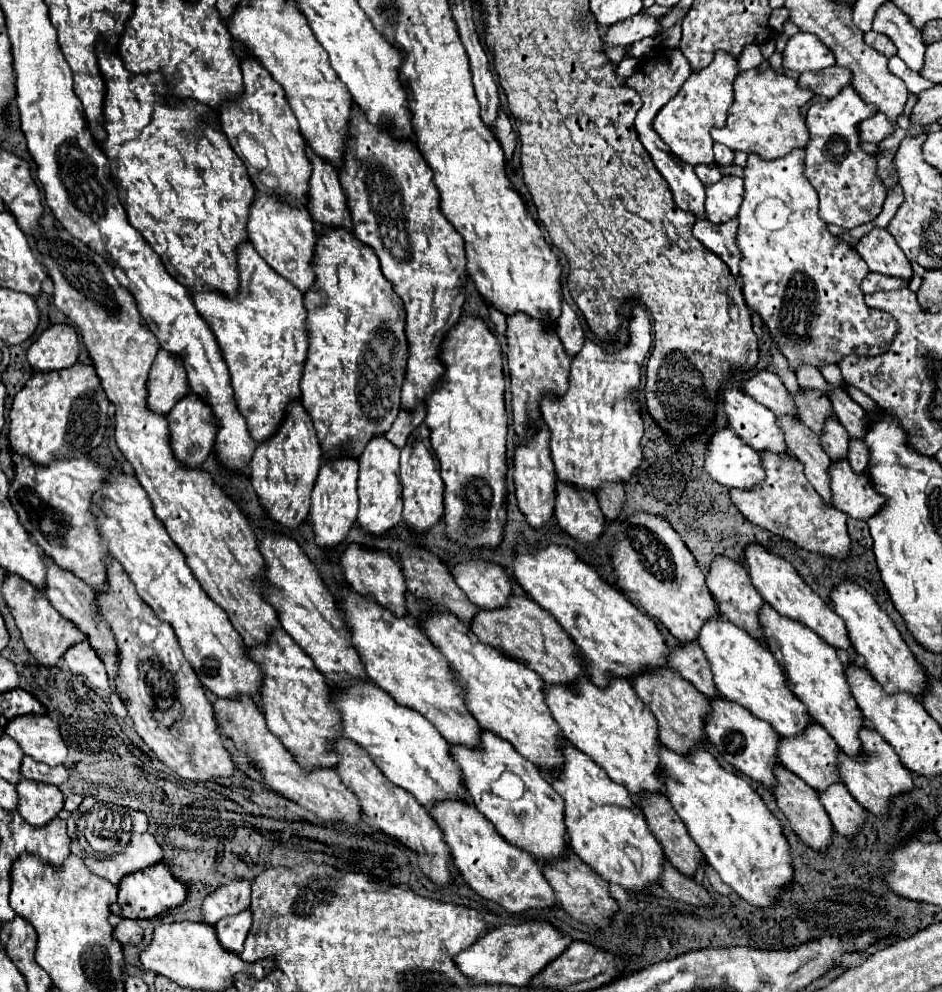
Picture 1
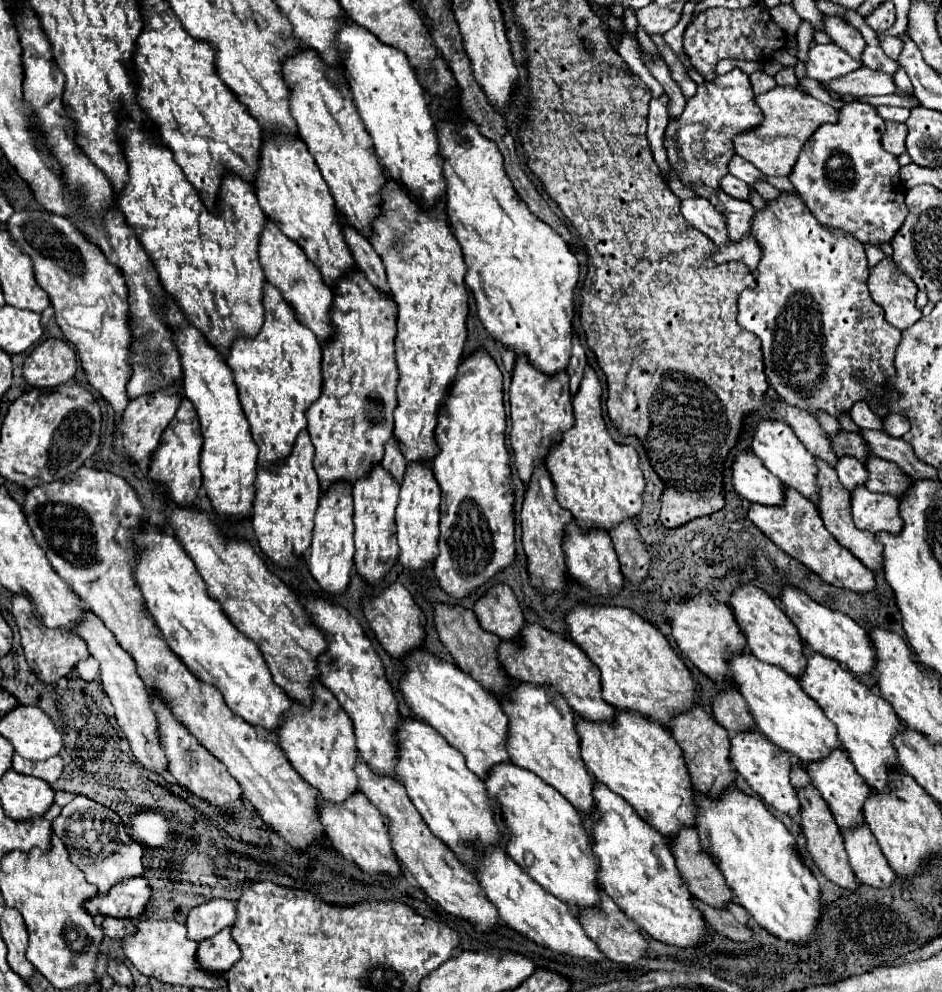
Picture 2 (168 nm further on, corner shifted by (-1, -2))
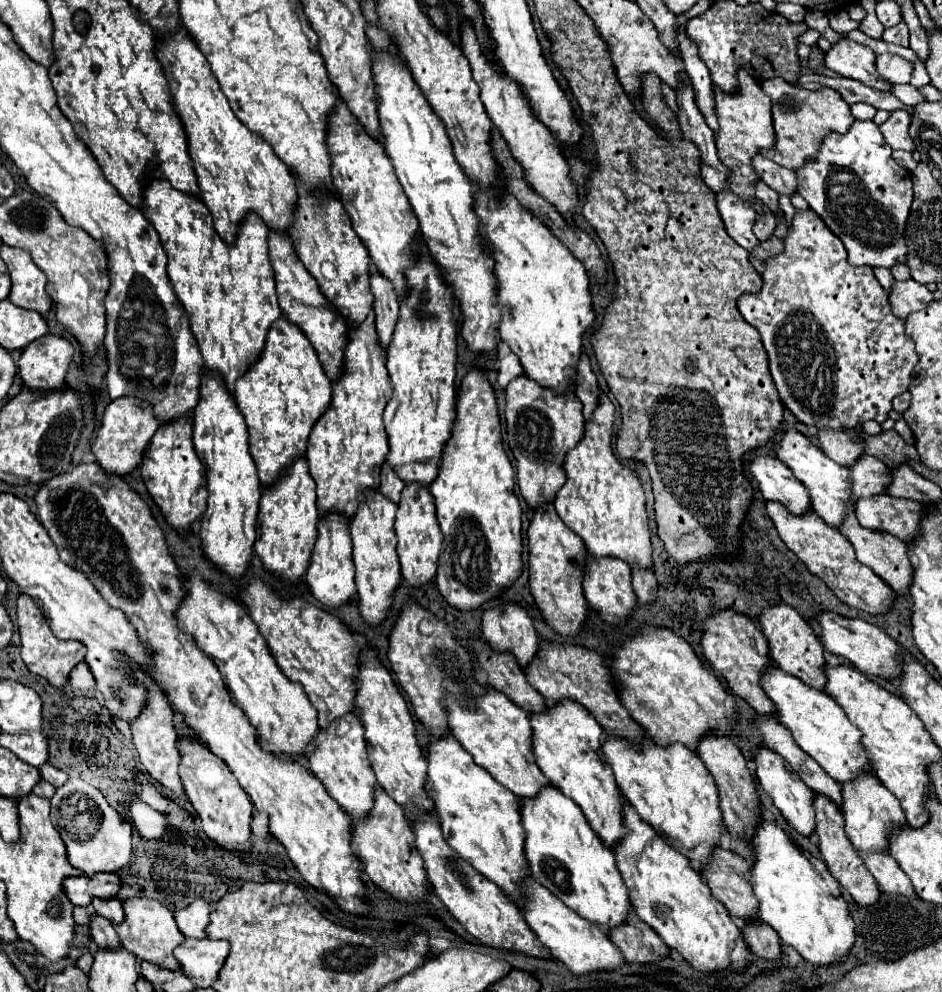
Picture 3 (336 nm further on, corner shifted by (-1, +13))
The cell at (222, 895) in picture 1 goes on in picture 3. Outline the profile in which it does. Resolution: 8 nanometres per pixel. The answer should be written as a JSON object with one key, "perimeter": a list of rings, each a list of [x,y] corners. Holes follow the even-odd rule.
{"perimeter":[[[196,899],[188,907],[176,911],[174,919],[178,923],[178,929],[186,937],[204,939],[206,937],[206,927],[210,925],[210,913],[212,913],[212,903],[206,901],[206,899]]]}

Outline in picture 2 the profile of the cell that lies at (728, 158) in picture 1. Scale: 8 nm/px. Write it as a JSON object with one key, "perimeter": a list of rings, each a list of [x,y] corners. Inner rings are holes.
{"perimeter":[[[734,156],[732,162],[730,162],[730,174],[736,176],[738,180],[746,182],[748,186],[754,186],[758,180],[764,178],[762,172],[758,172],[758,168],[754,168],[750,162],[746,162],[744,158],[740,156]]]}

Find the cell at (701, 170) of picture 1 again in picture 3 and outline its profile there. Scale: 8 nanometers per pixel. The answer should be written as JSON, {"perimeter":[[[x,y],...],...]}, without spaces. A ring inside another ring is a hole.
{"perimeter":[[[756,181],[754,183],[754,191],[756,191],[756,197],[762,201],[762,203],[766,203],[766,207],[770,209],[770,211],[774,211],[774,213],[778,213],[780,209],[778,209],[778,193],[774,191],[774,189],[770,189],[766,183],[762,183],[762,181]]]}

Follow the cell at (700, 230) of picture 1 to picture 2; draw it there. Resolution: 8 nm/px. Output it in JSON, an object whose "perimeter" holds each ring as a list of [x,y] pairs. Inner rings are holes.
{"perimeter":[[[748,236],[748,238],[744,238],[742,242],[734,242],[734,244],[722,246],[722,248],[714,254],[714,260],[716,260],[718,264],[736,260],[736,262],[746,264],[750,270],[756,270],[758,260],[760,260],[760,254],[762,254],[762,250],[758,248],[758,242],[754,240],[754,236]]]}

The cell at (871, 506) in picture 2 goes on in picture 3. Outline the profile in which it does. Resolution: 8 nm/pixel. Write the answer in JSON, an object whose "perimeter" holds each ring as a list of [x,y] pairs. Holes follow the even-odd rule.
{"perimeter":[[[888,493],[862,497],[856,503],[856,517],[862,527],[888,531],[902,541],[916,535],[922,515],[924,507],[918,501],[892,497]]]}

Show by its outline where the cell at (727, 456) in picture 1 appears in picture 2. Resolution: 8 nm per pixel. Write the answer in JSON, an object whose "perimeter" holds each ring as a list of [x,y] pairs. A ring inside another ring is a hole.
{"perimeter":[[[740,452],[732,464],[732,482],[734,490],[740,496],[746,496],[752,504],[762,506],[782,506],[786,498],[786,486],[764,468],[764,464],[754,456]]]}

